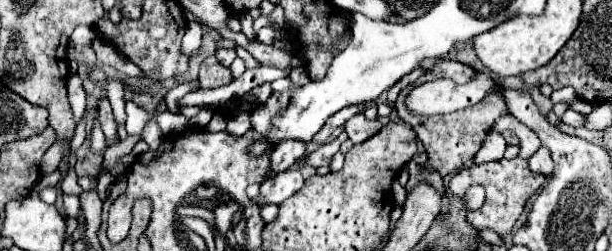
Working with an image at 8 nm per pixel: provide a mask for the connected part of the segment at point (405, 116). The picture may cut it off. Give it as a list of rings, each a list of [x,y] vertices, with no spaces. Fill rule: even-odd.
[[[489,94],[485,100],[481,100],[479,104],[475,104],[473,108],[465,108],[465,110],[457,110],[451,114],[439,114],[439,116],[415,116],[413,112],[407,110],[405,100],[397,100],[395,102],[395,110],[399,114],[399,118],[409,124],[417,138],[423,142],[425,152],[427,152],[427,162],[425,168],[427,170],[437,170],[441,174],[441,178],[445,178],[451,172],[457,172],[465,162],[469,162],[475,152],[479,150],[481,142],[485,140],[485,136],[489,134],[489,130],[493,128],[495,120],[503,114],[507,114],[505,102],[501,100],[501,94]]]

